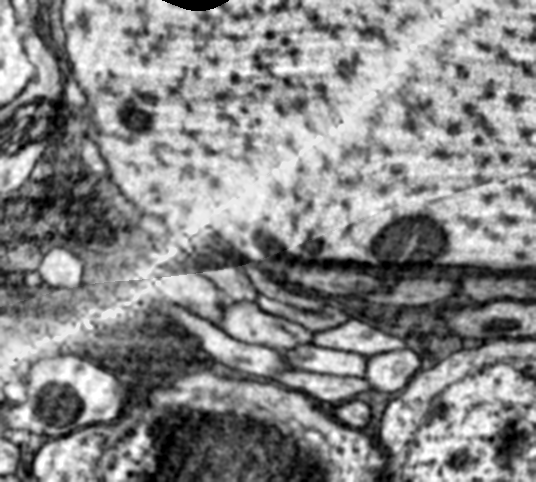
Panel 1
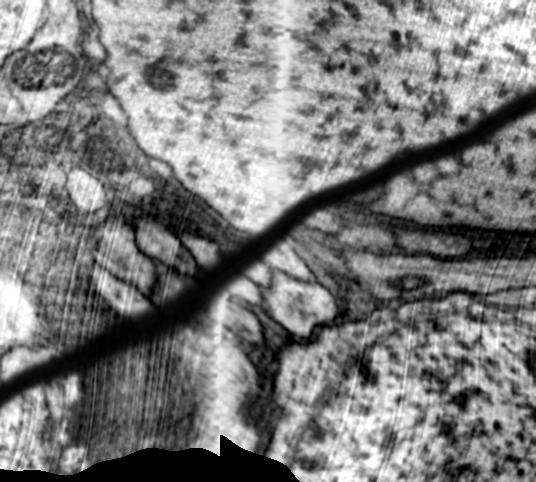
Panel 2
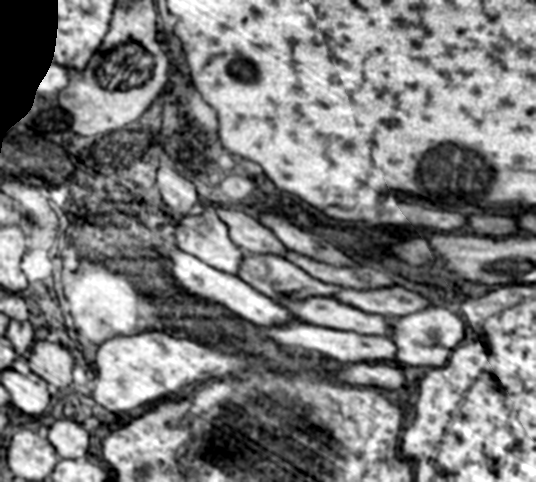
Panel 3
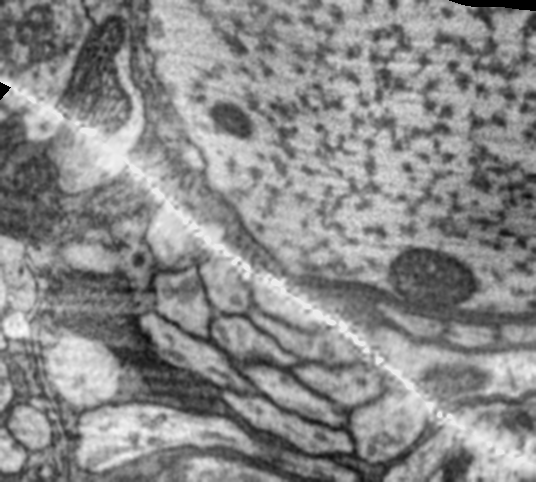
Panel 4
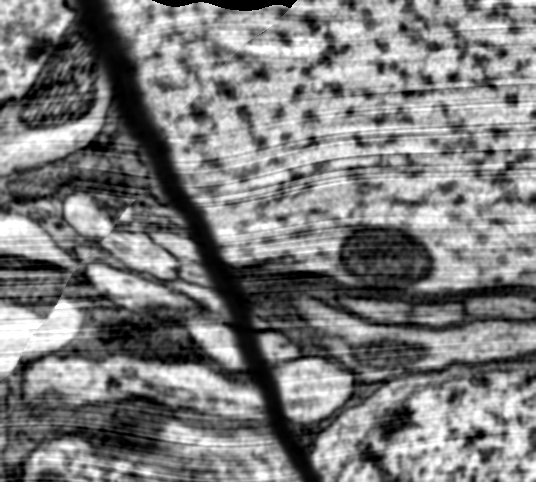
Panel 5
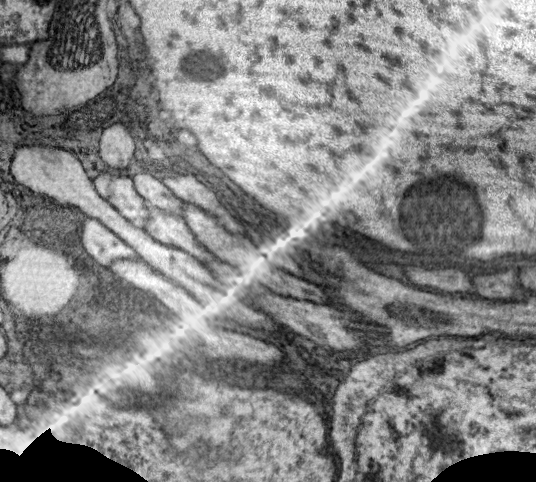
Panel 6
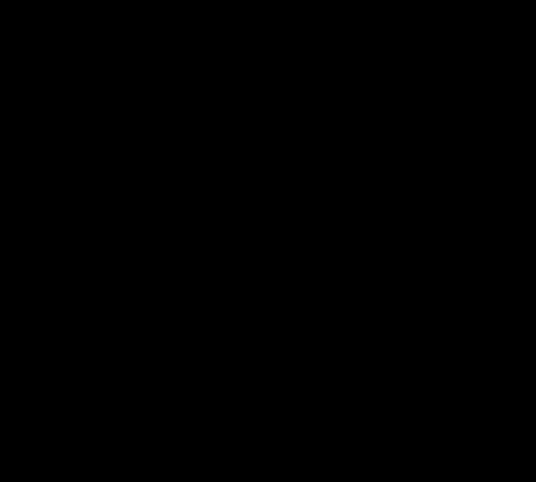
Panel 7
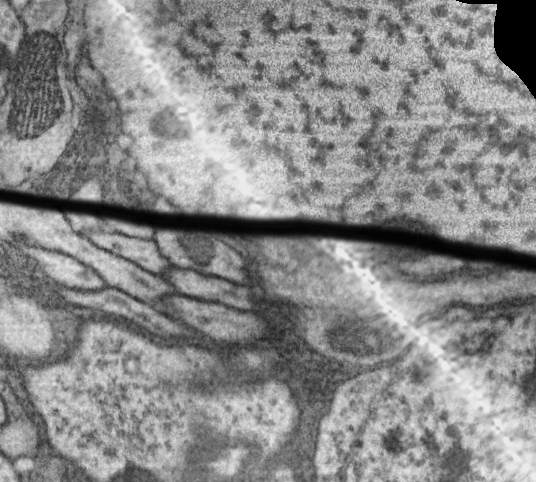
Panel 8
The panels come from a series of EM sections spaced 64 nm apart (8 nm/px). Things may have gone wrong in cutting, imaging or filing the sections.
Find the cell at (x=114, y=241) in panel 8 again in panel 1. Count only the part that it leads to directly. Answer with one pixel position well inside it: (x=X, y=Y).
(x=250, y=323)

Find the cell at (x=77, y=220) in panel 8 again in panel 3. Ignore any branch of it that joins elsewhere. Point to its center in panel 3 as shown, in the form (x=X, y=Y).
(x=204, y=236)

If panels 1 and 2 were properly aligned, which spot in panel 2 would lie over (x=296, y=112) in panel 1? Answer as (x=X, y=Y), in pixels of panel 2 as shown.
(x=341, y=71)

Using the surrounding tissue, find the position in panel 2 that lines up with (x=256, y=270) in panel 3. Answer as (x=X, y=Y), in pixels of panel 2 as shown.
(x=158, y=280)

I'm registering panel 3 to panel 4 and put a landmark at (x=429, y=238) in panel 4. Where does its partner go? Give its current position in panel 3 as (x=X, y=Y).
(x=455, y=128)

